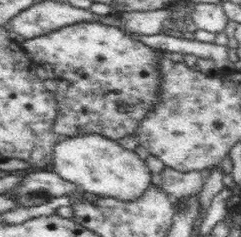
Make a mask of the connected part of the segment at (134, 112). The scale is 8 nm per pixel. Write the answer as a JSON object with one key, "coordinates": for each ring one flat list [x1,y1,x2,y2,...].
{"coordinates":[[101,22,75,23,40,37,20,40,20,44,25,49,28,58,36,65,43,66,44,63,49,63,54,69,58,66,58,73,66,71,69,66,73,67,73,79,66,79,66,81,73,82,56,85,55,95,59,102,59,110,53,127,56,134,72,137,84,133,94,133,113,140,129,135,134,136,139,123,147,116,148,111,159,104,162,78,161,59,164,59,166,54,136,41,132,36,124,33,120,27]]}

